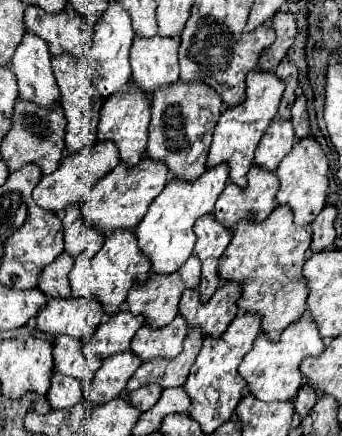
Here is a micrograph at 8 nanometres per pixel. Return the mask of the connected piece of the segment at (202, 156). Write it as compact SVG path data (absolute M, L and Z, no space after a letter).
M176 82L174 86L170 86L170 90L162 90L162 94L154 94L146 156L156 162L166 164L168 170L172 172L172 176L178 180L192 182L192 180L200 178L206 170L206 156L208 156L208 150L212 144L214 126L216 126L220 114L222 114L222 102L218 102L218 94L214 94L214 90L208 90L206 86L202 86L202 82L196 82L196 84L190 82L190 86L186 86L184 82Z

